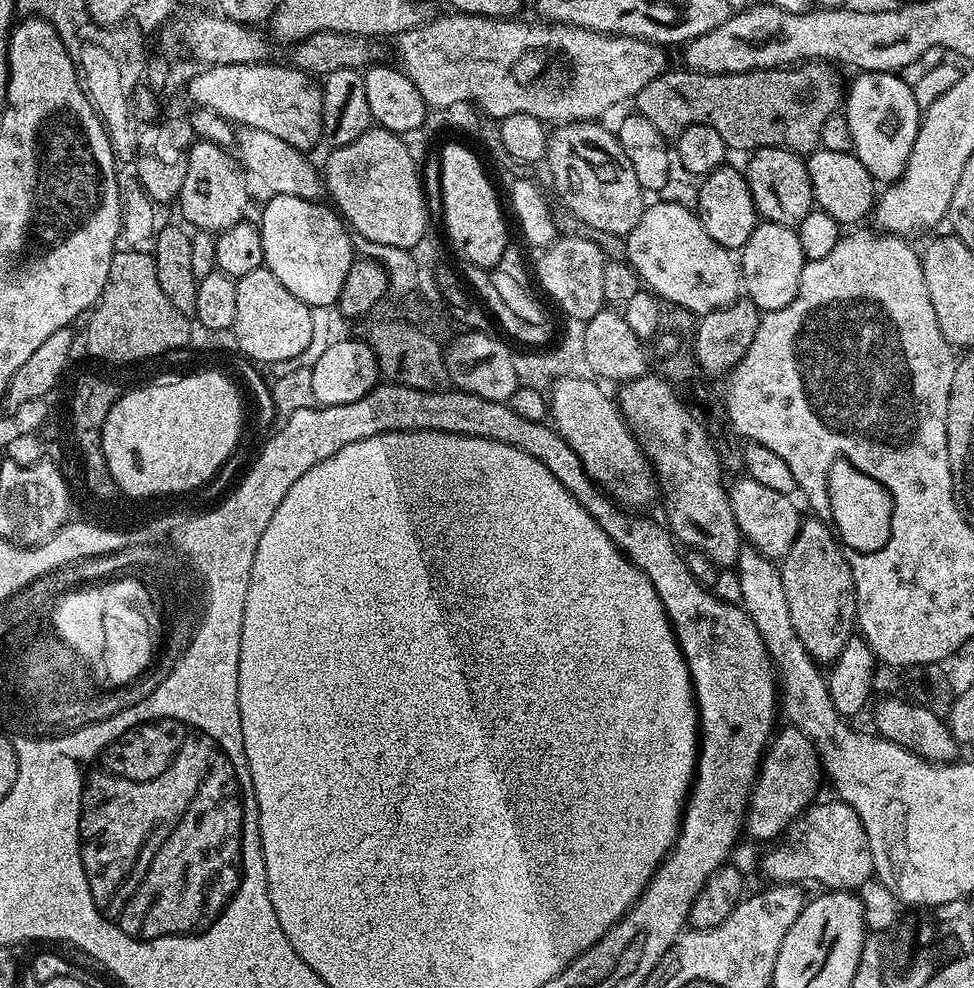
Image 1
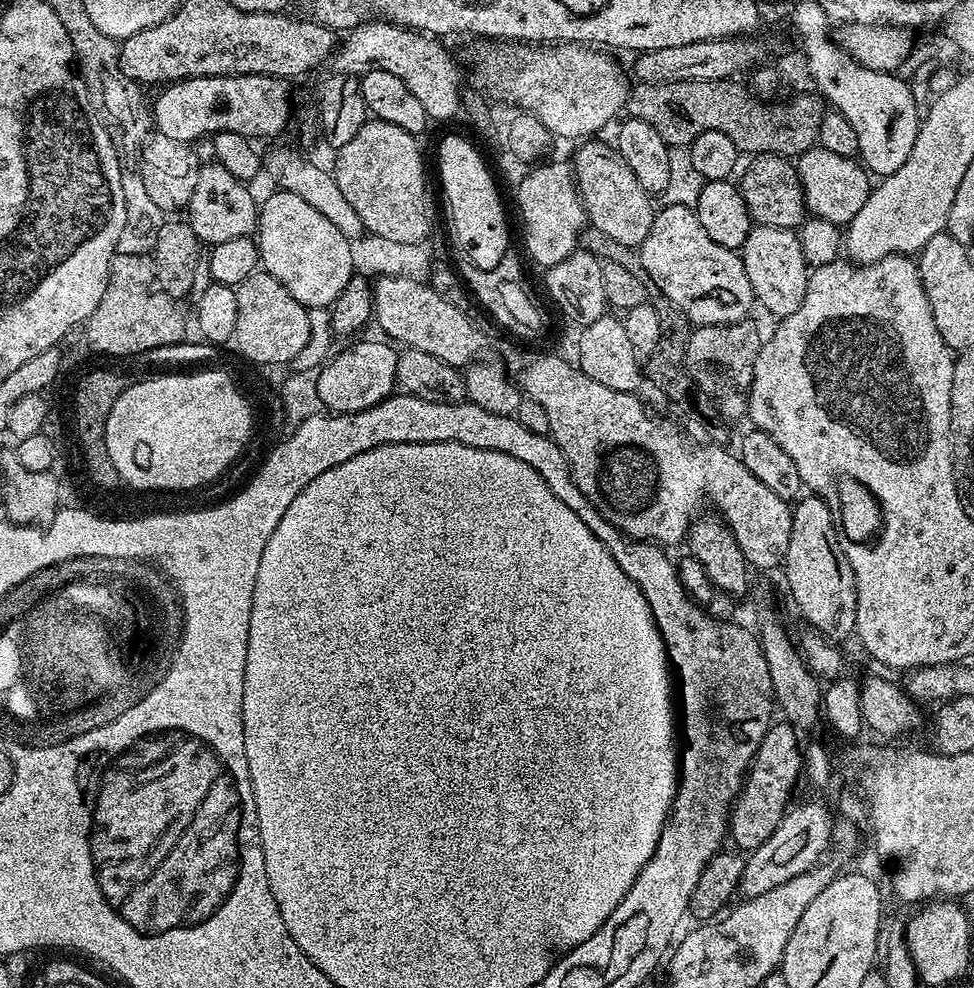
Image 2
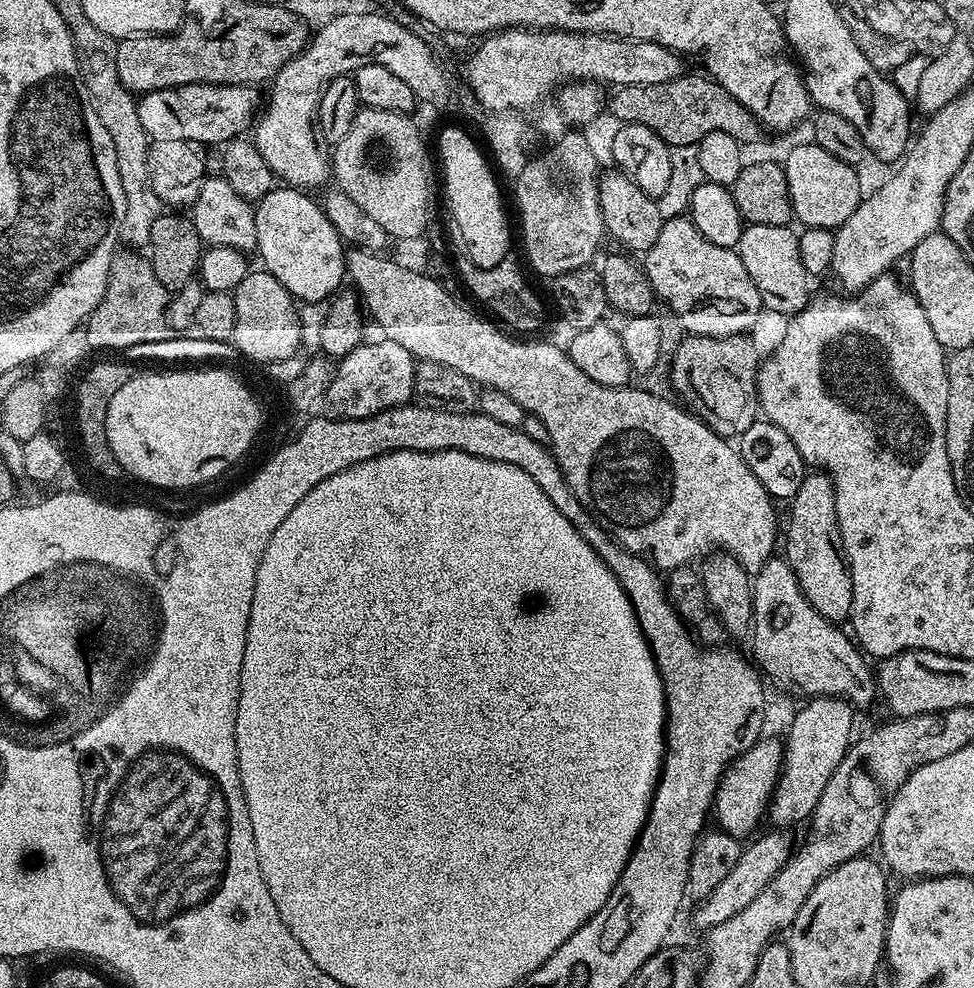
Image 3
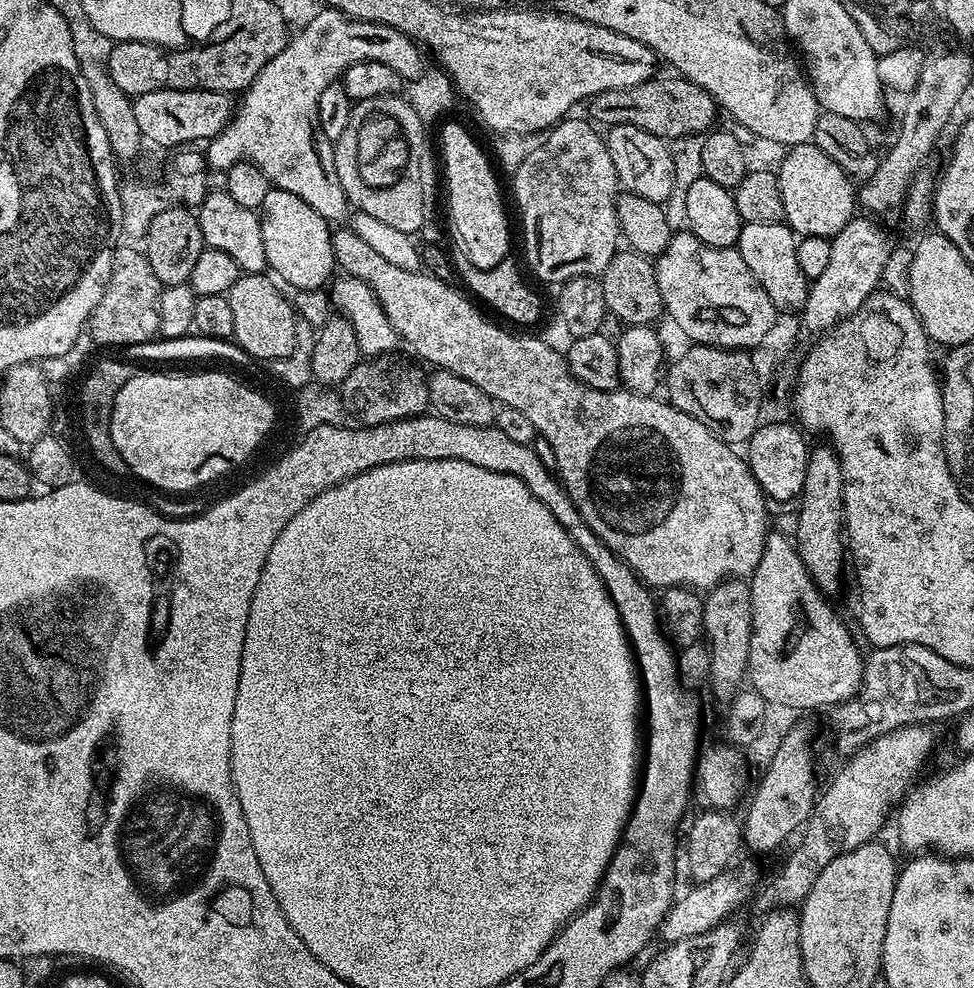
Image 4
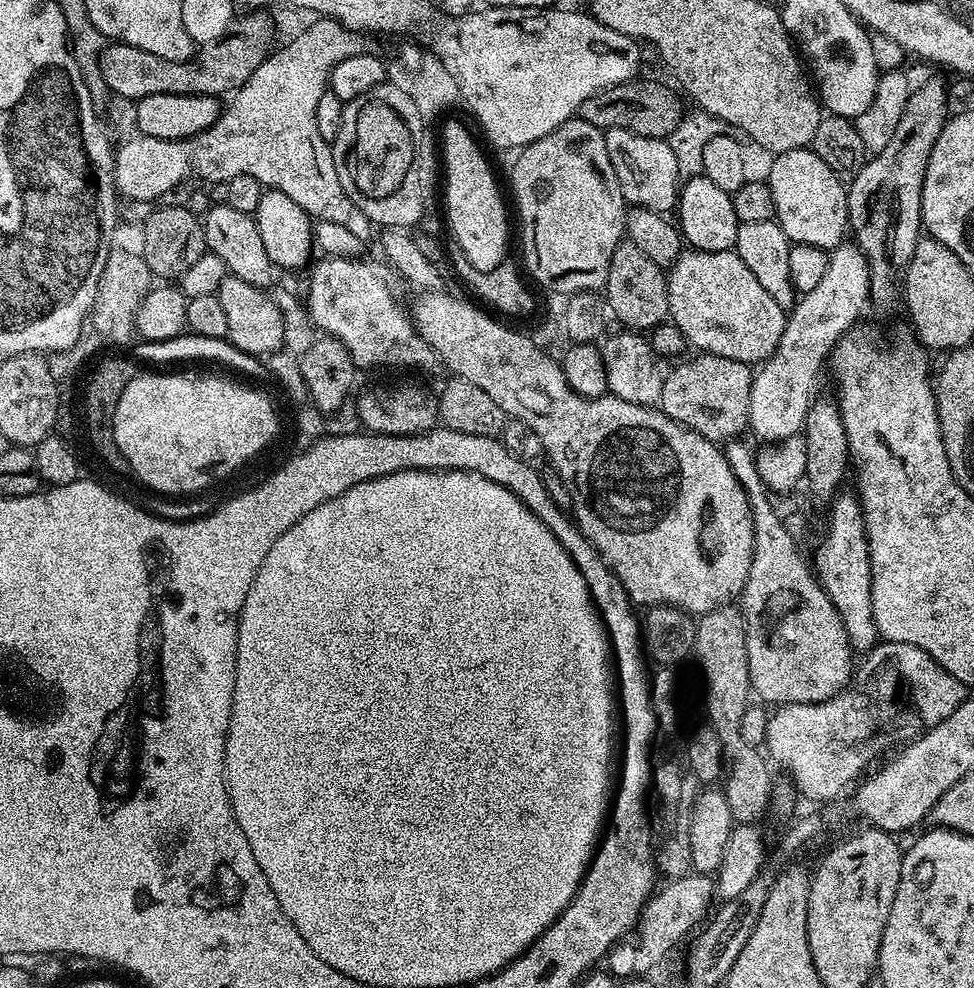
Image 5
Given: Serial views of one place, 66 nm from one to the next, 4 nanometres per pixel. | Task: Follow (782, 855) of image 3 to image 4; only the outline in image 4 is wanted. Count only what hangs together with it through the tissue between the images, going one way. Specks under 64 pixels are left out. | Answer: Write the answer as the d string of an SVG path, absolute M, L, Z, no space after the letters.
M738 868L718 874L718 878L710 878L710 882L693 883L692 889L685 896L677 895L672 901L672 909L660 923L659 939L662 938L661 941L673 944L694 934L706 934L710 929L716 928L722 921L736 914L736 911L751 898L752 891L756 888L755 870Z

